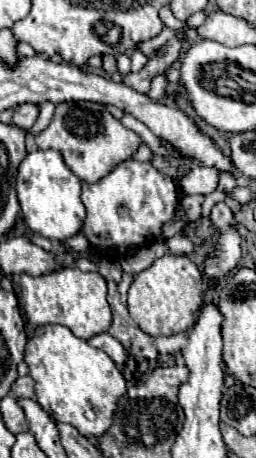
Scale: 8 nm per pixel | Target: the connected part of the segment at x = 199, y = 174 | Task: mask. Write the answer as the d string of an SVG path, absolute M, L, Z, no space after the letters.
M192 165L190 171L178 181L178 187L182 189L182 195L210 195L216 189L218 183L218 171L208 167Z

